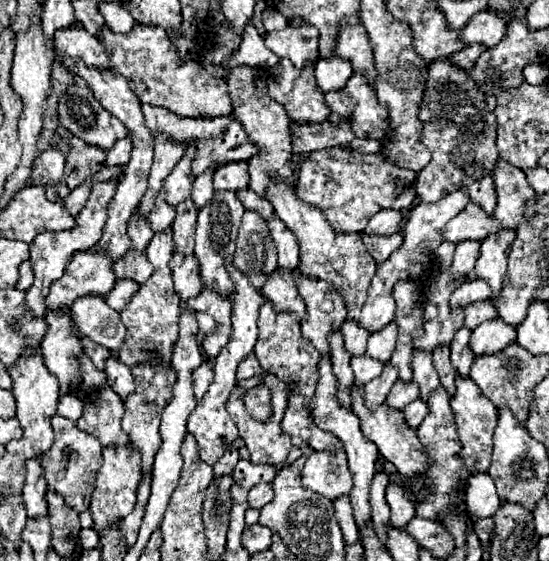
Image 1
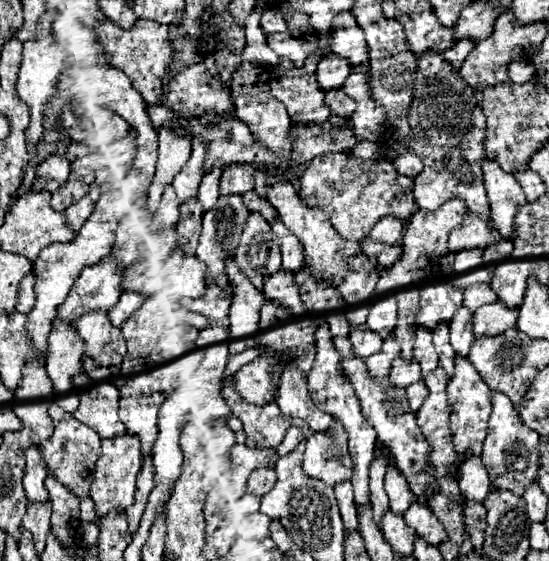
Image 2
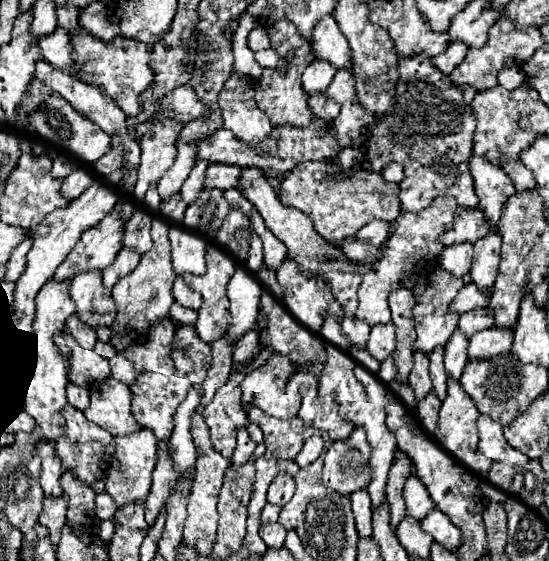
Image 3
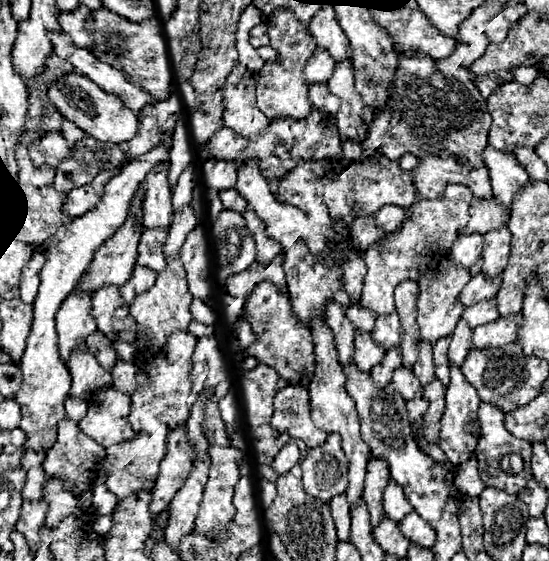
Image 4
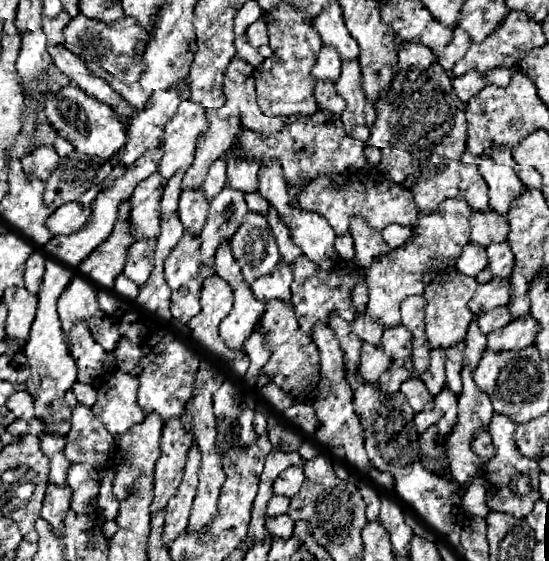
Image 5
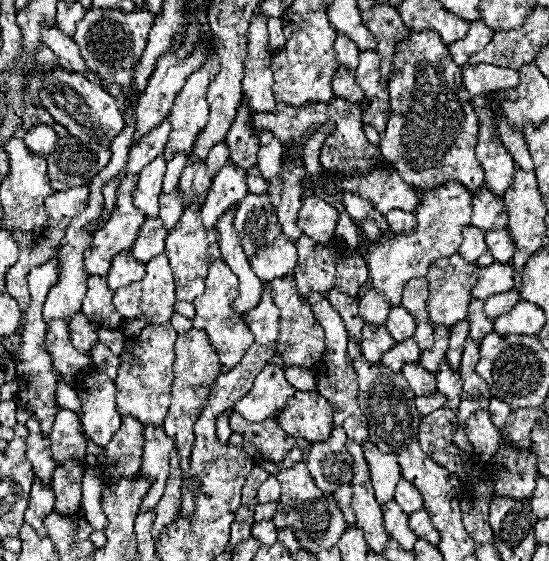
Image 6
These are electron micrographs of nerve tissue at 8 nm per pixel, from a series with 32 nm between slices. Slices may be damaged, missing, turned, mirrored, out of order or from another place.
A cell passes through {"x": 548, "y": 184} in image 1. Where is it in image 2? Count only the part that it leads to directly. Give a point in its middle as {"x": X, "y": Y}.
{"x": 534, "y": 188}

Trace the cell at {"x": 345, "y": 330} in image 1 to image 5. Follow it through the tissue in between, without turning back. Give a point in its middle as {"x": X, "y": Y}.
{"x": 362, "y": 327}

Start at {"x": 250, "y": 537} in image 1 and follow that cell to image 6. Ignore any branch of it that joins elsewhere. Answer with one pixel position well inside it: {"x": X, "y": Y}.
{"x": 264, "y": 531}

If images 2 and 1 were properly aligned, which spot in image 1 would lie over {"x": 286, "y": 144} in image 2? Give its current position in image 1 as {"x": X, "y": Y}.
{"x": 284, "y": 140}

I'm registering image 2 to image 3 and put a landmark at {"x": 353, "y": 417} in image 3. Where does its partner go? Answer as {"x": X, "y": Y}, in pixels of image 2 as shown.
{"x": 329, "y": 407}

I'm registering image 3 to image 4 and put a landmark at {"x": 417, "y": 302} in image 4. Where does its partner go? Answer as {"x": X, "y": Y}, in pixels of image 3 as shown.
{"x": 413, "y": 309}

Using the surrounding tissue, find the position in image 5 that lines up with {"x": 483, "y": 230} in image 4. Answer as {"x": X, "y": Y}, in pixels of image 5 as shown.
{"x": 484, "y": 244}

